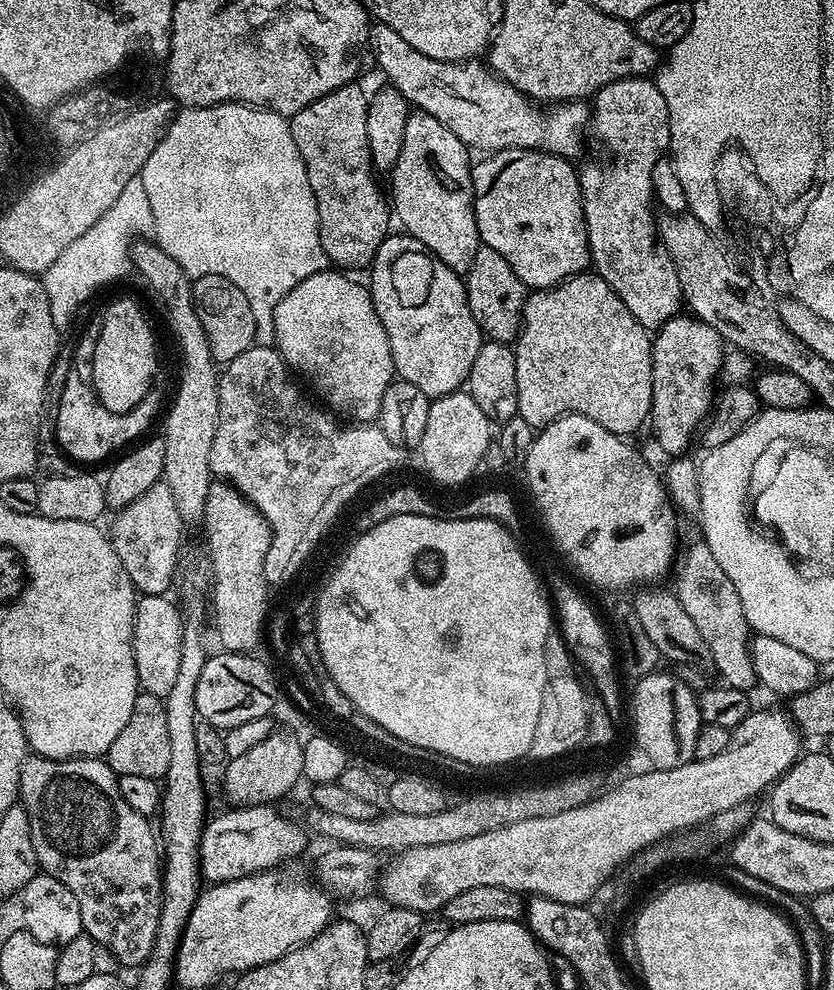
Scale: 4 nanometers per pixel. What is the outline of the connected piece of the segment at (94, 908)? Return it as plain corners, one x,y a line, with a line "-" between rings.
29,755
20,768
19,803
26,810
26,818
30,818
30,838
34,842
36,863
45,873
52,875
73,891
81,908
83,931
91,936
101,949
109,948
124,964
140,966
151,952
155,944
155,932
160,917
160,897
162,895
162,852
158,847
158,836
150,825
149,817
138,814
127,805
126,800
118,790
118,777
103,759
77,758
74,760
51,760
45,756

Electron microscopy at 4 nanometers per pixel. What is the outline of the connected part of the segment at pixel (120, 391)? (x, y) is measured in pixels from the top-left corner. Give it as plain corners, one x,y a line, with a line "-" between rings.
116,300
102,312
101,332
94,351
92,391
111,412
129,412
154,386
156,340
144,312
132,300

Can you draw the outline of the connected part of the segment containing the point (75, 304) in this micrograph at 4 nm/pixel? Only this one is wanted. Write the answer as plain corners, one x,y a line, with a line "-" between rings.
140,175
135,176
134,178
130,178
128,182
126,182
126,189
122,190
121,194
118,194
118,199
114,202
114,206
110,208
110,210
106,210
105,214
102,214
102,217
98,218
97,222
94,226
90,226
90,229
86,230
82,237
76,238
74,242
70,242
66,249
63,250
62,254
58,256
54,260
54,262
47,268
47,270
42,274
42,279
44,282
44,289
47,292
47,298
50,302
50,312
51,318
54,319
54,322
59,329
65,329
66,325
68,325
72,318
75,316
78,308
86,303
96,292
96,290
104,287
106,284
118,280
124,277
128,272
131,273
132,270
132,263
131,263
131,245
132,245
132,238
130,236
136,235
136,238
148,238
151,237
155,233
155,226
154,226
154,218
153,218
153,211
150,208
150,198
147,197
146,193
146,186
143,185
142,178

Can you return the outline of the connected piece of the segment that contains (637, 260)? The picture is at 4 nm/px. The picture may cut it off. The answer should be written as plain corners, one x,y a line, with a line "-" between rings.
631,76
602,86
590,104
590,132
596,135
597,142
608,155
605,160
590,161
578,172
580,197
584,203
584,217
588,227
588,245
592,255
591,267
595,275
601,276
614,290
614,294
626,302
626,310
638,318
643,328
658,329
672,316
681,315
682,293
674,262
666,246
658,239
657,225
648,224
648,215
654,204
652,171
657,162
665,159
670,142
670,114
666,98
662,98
662,90
658,90
655,79

